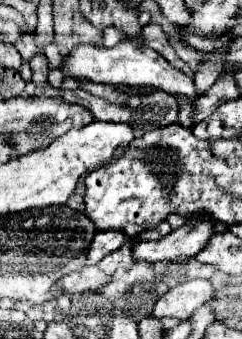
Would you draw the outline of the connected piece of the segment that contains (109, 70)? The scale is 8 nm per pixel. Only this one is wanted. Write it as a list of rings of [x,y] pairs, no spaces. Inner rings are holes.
[[[120,41],[114,47],[102,47],[102,45],[78,45],[70,51],[70,55],[62,61],[60,71],[66,73],[68,77],[76,77],[76,79],[88,79],[94,83],[112,83],[112,85],[130,85],[130,87],[156,87],[162,89],[166,93],[170,93],[172,97],[176,97],[176,101],[180,103],[180,125],[186,127],[188,131],[194,129],[194,113],[196,113],[196,101],[198,101],[198,91],[194,85],[194,79],[190,75],[186,75],[184,71],[176,69],[174,65],[170,65],[160,53],[156,53],[154,49],[140,45],[138,41]]]

